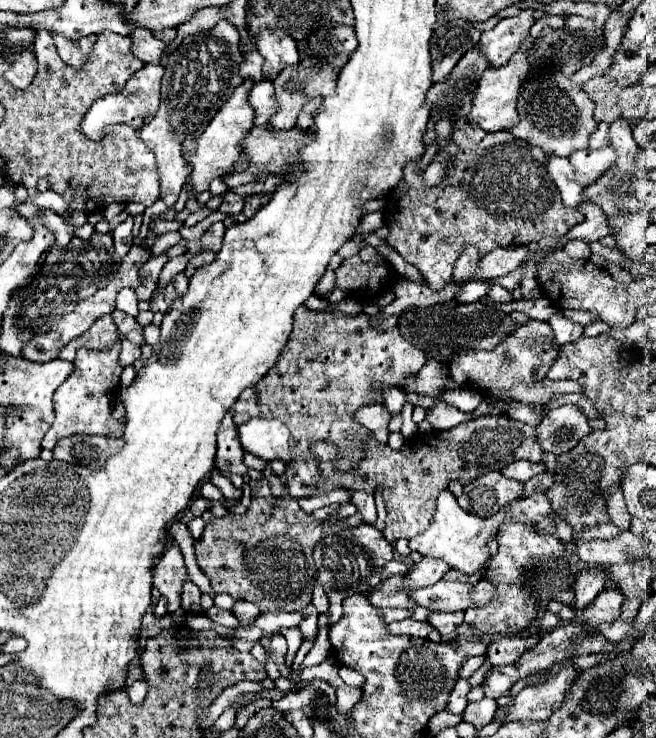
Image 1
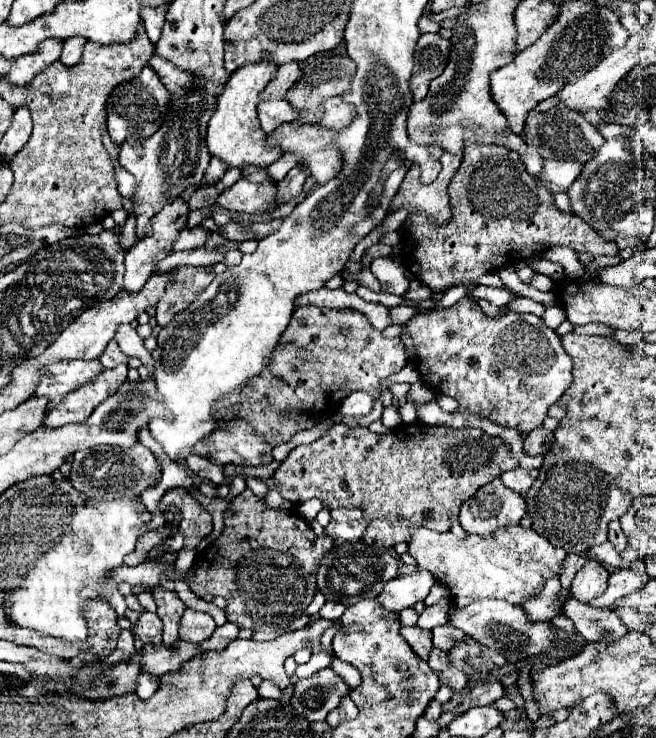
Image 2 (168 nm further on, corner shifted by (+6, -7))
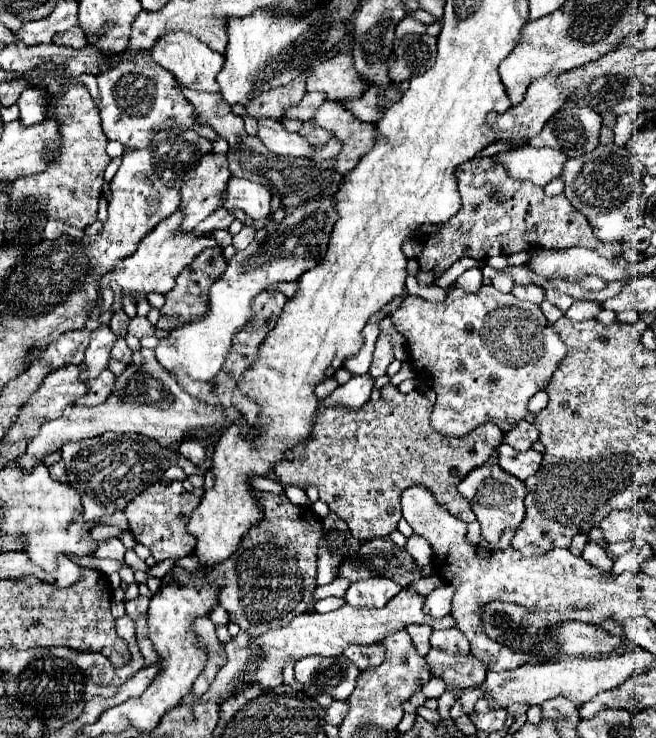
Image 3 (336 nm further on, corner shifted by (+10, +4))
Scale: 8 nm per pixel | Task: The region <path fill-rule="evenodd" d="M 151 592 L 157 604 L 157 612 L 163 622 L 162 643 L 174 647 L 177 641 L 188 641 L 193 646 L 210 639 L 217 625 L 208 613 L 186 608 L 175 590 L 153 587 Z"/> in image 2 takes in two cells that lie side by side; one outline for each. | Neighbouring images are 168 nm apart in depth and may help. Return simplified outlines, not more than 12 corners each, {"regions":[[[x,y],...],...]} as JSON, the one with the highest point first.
{"regions":[[[153,587],[151,592],[163,622],[162,643],[180,640],[186,605],[175,590]],[[186,608],[180,640],[193,646],[210,639],[217,625],[208,613]]]}

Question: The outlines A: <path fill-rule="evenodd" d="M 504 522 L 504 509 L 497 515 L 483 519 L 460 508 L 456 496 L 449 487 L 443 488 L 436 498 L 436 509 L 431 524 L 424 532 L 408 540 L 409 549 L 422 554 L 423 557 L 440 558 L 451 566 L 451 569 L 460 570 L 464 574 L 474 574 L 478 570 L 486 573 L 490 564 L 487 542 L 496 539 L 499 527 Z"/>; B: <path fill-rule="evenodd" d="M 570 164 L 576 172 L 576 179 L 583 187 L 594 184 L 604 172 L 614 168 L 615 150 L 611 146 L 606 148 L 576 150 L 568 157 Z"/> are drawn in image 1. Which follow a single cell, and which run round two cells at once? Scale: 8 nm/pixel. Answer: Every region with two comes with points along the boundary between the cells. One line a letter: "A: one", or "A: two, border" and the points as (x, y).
A: one
B: one

